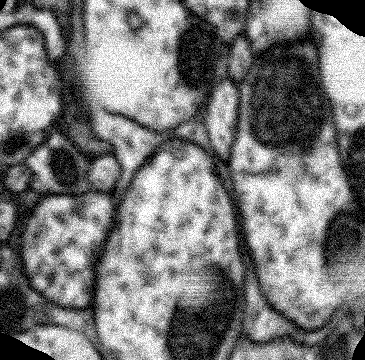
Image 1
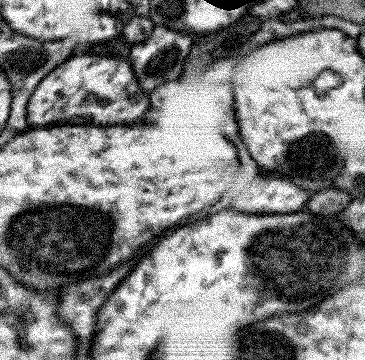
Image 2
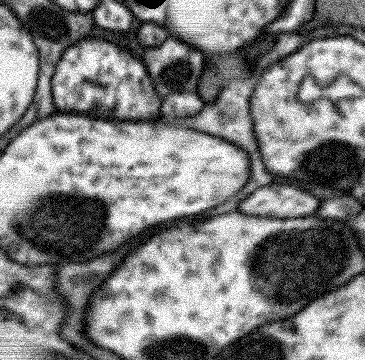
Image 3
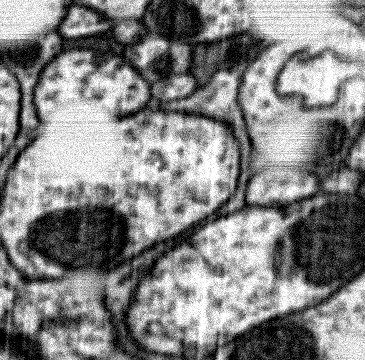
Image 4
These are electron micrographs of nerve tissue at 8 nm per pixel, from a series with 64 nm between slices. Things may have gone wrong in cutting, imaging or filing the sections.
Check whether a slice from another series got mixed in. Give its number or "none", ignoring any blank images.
none

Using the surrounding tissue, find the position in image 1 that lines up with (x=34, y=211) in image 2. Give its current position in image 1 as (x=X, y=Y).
(x=173, y=330)

